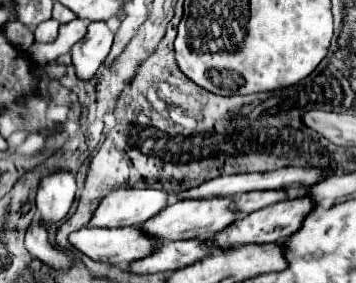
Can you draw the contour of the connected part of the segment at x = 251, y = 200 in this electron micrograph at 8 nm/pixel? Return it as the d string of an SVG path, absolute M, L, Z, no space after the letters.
M268 189L268 191L250 191L244 195L234 197L236 199L236 209L240 215L248 215L252 211L258 211L262 207L274 205L282 199L286 199L288 193L286 191L276 191L276 189Z

